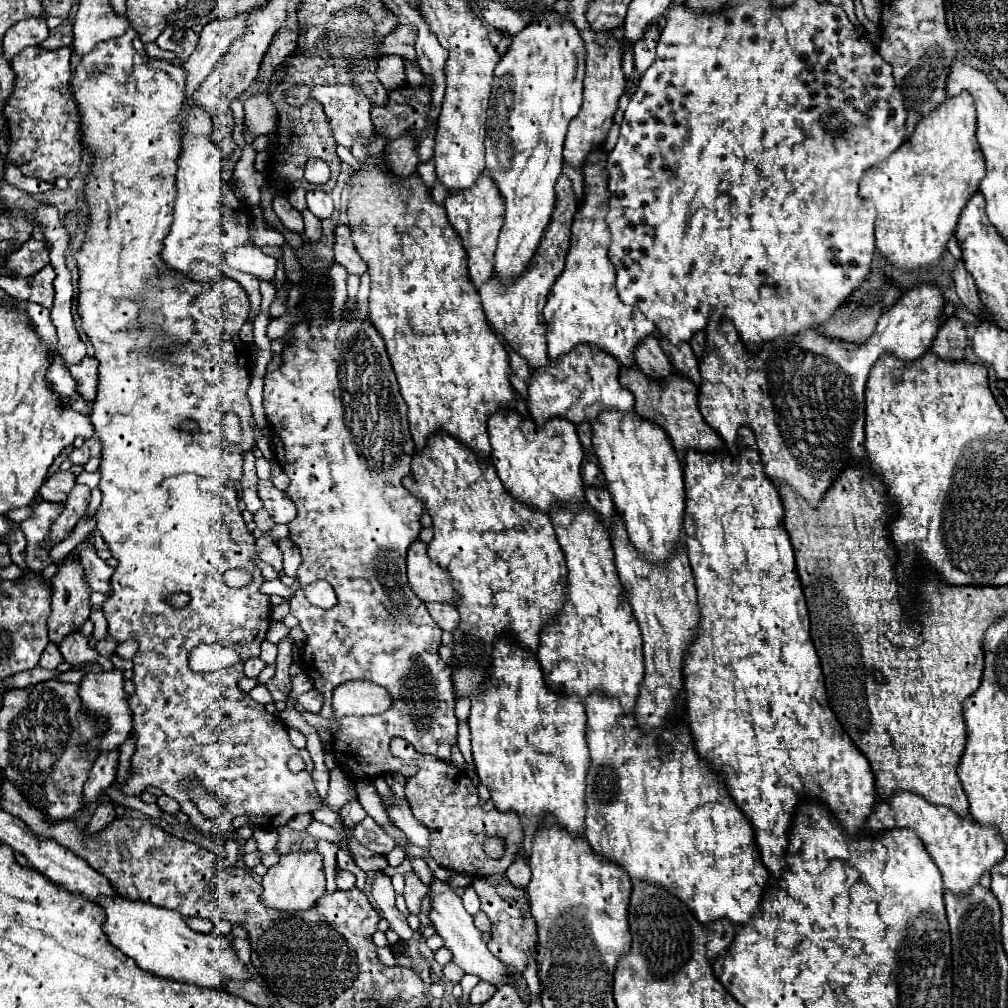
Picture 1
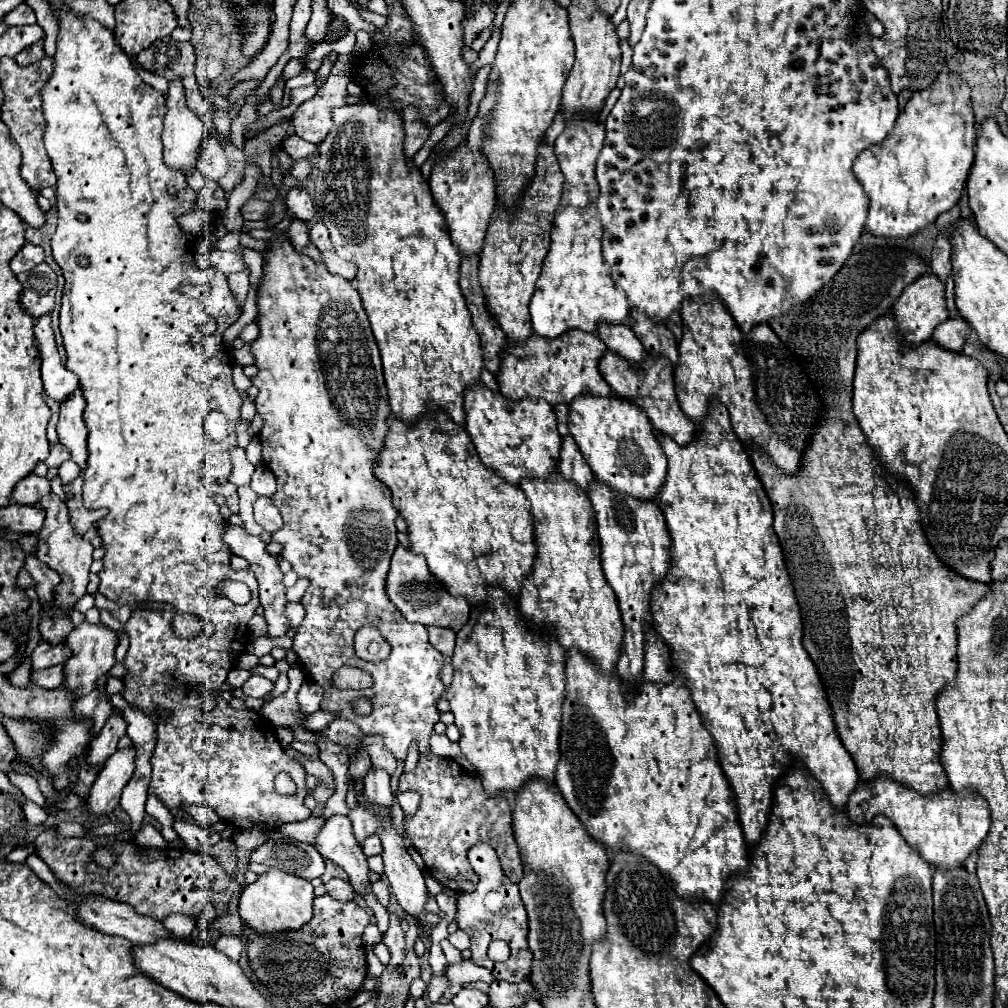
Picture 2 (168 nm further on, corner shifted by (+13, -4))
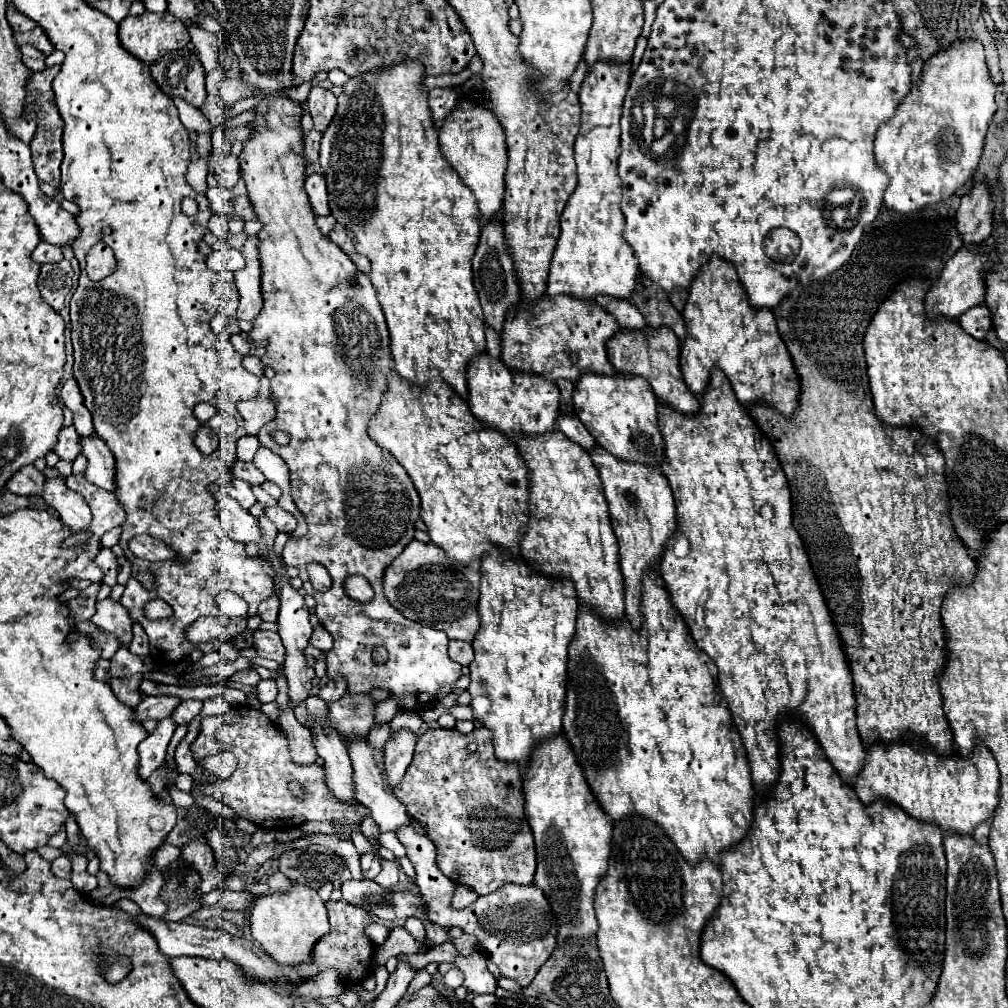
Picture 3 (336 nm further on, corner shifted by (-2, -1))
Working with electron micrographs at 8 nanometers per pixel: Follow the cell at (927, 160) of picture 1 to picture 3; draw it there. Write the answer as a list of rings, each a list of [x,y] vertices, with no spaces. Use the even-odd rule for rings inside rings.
[[[963,39],[959,45],[951,45],[947,53],[931,57],[895,117],[875,137],[877,165],[889,175],[885,205],[891,211],[911,215],[953,197],[979,165],[995,109],[995,85],[989,79],[981,41]]]

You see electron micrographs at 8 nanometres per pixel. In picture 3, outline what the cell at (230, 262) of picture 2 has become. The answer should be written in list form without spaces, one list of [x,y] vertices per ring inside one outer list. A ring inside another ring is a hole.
[[[225,245],[207,257],[207,265],[215,271],[237,271],[245,267],[245,259],[239,249]]]

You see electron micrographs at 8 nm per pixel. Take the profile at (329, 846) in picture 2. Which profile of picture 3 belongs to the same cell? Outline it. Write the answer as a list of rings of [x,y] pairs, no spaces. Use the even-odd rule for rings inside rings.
[[[307,697],[307,711],[315,715],[313,735],[315,735],[317,753],[325,761],[323,769],[325,769],[327,787],[339,801],[347,805],[355,805],[357,801],[355,801],[353,767],[351,767],[349,751],[345,741],[339,737],[339,733],[335,733],[335,729],[331,729],[331,725],[323,719],[325,709],[327,709],[325,701],[321,701],[319,697]]]

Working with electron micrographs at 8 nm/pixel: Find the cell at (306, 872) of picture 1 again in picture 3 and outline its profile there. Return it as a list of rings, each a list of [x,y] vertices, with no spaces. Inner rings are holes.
[[[291,883],[289,889],[277,891],[265,897],[259,897],[251,909],[249,917],[251,935],[261,947],[279,963],[279,965],[297,965],[303,961],[311,961],[311,945],[323,935],[329,933],[327,909],[321,901],[319,893],[301,883]]]

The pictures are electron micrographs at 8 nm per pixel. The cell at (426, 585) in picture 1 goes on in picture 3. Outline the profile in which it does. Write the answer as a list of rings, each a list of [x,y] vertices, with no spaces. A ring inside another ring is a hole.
[[[411,541],[405,551],[387,567],[383,577],[383,589],[389,603],[401,611],[407,619],[423,623],[423,619],[435,619],[435,629],[443,629],[447,635],[463,641],[473,641],[481,619],[477,613],[481,573],[473,565],[451,565],[443,549],[433,543]],[[447,619],[447,621],[441,621]],[[453,619],[453,621],[451,621]],[[455,633],[455,635],[453,635]]]

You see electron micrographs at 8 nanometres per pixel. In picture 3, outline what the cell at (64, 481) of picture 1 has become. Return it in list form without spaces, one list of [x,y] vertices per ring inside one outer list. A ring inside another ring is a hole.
[[[27,465],[23,469],[19,469],[19,473],[15,473],[15,477],[11,477],[11,481],[7,483],[7,491],[15,493],[15,495],[41,495],[43,487],[45,487],[47,477],[43,475],[43,471],[39,471],[35,465]]]

